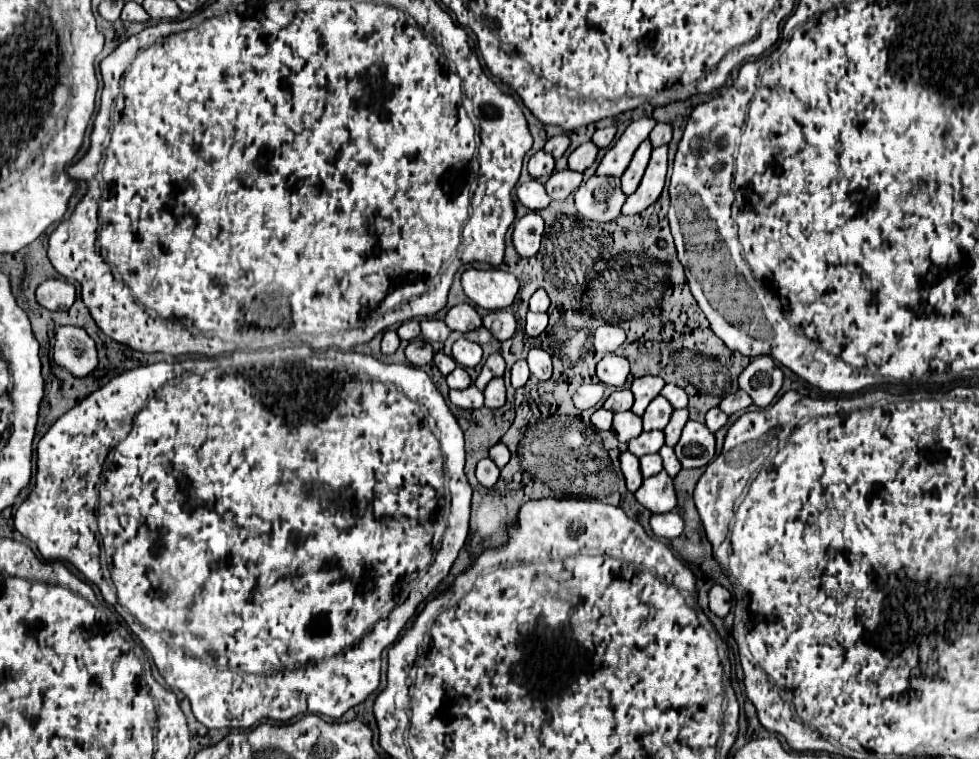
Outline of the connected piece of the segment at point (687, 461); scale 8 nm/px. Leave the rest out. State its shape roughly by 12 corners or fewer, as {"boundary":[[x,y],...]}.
{"boundary":[[688,421],[674,451],[682,467],[714,459],[714,435]]}

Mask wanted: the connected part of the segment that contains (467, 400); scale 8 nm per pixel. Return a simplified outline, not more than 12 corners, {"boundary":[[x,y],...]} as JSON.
{"boundary":[[474,385],[450,391],[448,399],[462,409],[480,409],[484,395]]}

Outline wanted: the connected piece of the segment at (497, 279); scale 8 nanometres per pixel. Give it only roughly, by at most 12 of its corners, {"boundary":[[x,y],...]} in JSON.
{"boundary":[[466,269],[462,287],[478,307],[512,305],[518,279],[502,269]]}

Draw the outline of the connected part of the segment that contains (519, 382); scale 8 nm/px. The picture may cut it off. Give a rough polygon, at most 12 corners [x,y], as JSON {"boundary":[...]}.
{"boundary":[[516,361],[512,367],[512,387],[524,387],[530,377],[526,361]]}

